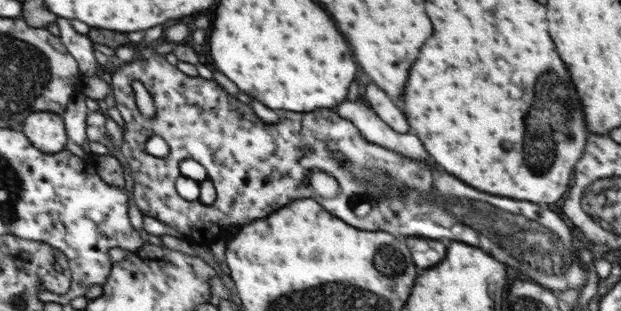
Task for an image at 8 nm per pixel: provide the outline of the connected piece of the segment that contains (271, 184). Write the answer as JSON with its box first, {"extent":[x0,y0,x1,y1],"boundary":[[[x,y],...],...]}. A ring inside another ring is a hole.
{"extent":[111,48,588,294],"boundary":[[[153,48],[142,49],[141,55],[141,59],[137,61],[122,63],[111,77],[115,104],[125,119],[126,131],[122,142],[122,154],[126,157],[134,180],[134,204],[142,215],[170,225],[187,241],[208,245],[214,240],[217,229],[245,226],[255,218],[265,218],[267,214],[275,212],[275,208],[281,208],[291,200],[313,198],[319,200],[319,204],[323,204],[327,212],[339,216],[339,220],[347,220],[347,224],[351,224],[353,228],[367,228],[371,232],[391,232],[393,236],[419,236],[441,242],[445,242],[445,238],[463,240],[465,244],[475,244],[475,248],[487,248],[487,253],[503,265],[519,270],[522,277],[543,285],[545,289],[551,289],[551,292],[557,290],[557,294],[571,292],[571,288],[581,290],[583,285],[587,284],[588,264],[583,264],[583,260],[579,260],[579,240],[571,236],[573,226],[568,222],[567,216],[559,216],[555,208],[539,208],[539,204],[532,202],[511,200],[503,196],[487,196],[485,192],[477,192],[459,182],[457,178],[443,174],[441,170],[431,170],[431,167],[422,161],[409,160],[393,149],[367,141],[354,124],[339,118],[333,110],[319,110],[307,114],[285,112],[285,116],[277,120],[277,124],[263,124],[261,128],[261,120],[255,114],[251,114],[253,110],[247,104],[225,94],[225,90],[221,90],[213,80],[203,79],[199,75],[190,77],[183,74],[175,65],[167,63],[164,55],[157,55]],[[136,80],[140,80],[155,99],[156,111],[153,118],[147,118],[140,111],[134,97]],[[151,136],[159,136],[167,143],[168,154],[164,158],[145,152],[145,142]],[[183,158],[191,158],[205,169],[204,180],[212,182],[215,190],[215,199],[211,205],[199,200],[183,200],[175,192],[173,183],[180,175],[177,164]],[[323,184],[337,186],[339,190],[333,190],[337,194],[323,196]],[[404,190],[409,192],[407,204],[403,204]],[[387,195],[396,196],[398,200],[382,198]],[[353,196],[359,196],[358,200],[362,196],[370,199],[370,211],[363,218],[357,218],[351,212],[349,202]],[[445,200],[446,207],[443,210]]]}

